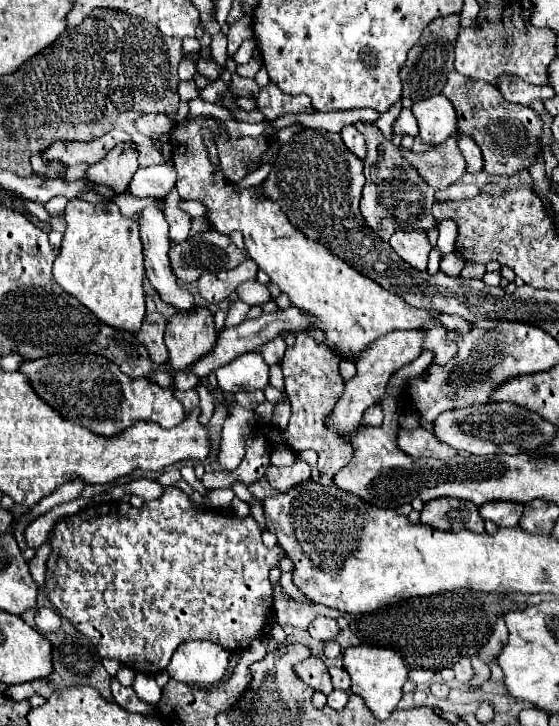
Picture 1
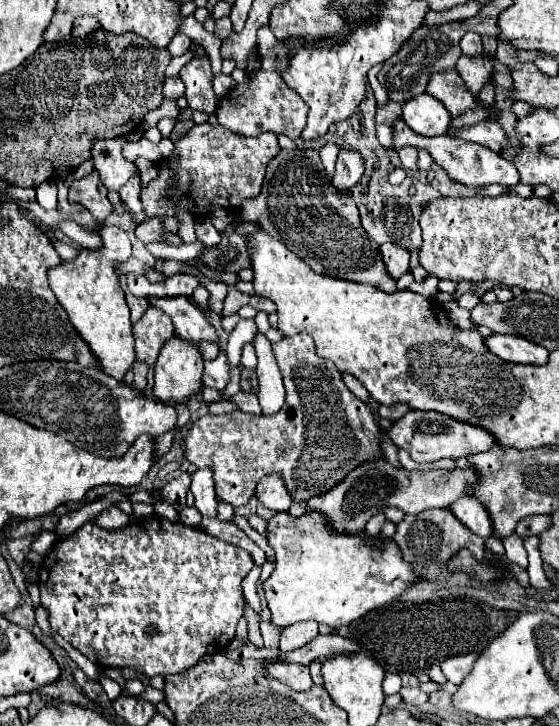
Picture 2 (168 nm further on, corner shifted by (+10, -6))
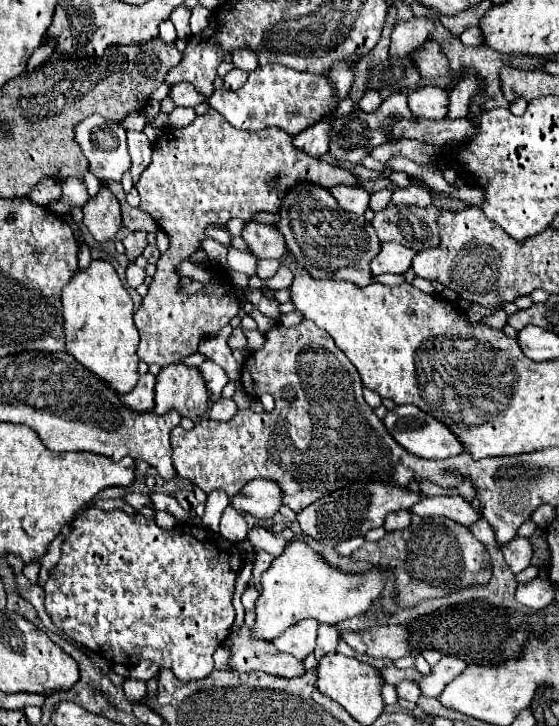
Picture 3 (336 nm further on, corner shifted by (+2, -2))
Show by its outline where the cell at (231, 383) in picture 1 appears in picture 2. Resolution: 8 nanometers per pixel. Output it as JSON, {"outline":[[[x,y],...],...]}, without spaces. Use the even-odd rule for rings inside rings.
{"outline":[[[219,352],[219,356],[215,360],[205,362],[205,370],[203,370],[203,384],[215,390],[225,390],[229,382],[229,368],[227,368],[227,356],[225,352]]]}

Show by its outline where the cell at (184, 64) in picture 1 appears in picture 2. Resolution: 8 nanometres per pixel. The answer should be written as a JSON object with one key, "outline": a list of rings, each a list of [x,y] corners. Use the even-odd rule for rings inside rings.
{"outline":[[[167,78],[163,86],[163,98],[165,100],[179,100],[185,92],[185,86],[179,78]]]}

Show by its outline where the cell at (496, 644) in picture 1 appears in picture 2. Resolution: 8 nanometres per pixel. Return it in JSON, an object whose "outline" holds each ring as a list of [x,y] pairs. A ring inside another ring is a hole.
{"outline":[[[463,654],[463,656],[449,656],[441,662],[441,670],[445,674],[445,678],[453,684],[461,682],[461,678],[465,678],[465,674],[469,674],[473,662],[477,660],[477,654]]]}

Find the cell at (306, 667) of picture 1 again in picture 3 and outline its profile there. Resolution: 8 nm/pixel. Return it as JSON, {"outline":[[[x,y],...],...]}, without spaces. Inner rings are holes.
{"outline":[[[243,624],[239,632],[229,634],[231,640],[231,668],[239,672],[247,670],[263,670],[267,674],[295,678],[305,674],[305,666],[301,660],[291,654],[279,652],[271,642],[257,640],[249,634],[249,628]]]}

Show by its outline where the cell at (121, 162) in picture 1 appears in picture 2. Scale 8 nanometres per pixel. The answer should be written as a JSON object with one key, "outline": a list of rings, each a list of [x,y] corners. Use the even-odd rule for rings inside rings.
{"outline":[[[93,172],[71,184],[69,200],[83,204],[95,216],[97,222],[103,222],[111,214],[111,202],[107,200],[107,190],[101,186],[101,180]]]}

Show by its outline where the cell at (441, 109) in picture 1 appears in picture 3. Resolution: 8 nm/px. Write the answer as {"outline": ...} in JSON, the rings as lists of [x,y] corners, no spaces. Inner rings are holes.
{"outline":[[[421,86],[409,94],[409,108],[417,118],[443,120],[449,112],[449,92],[439,86]]]}

